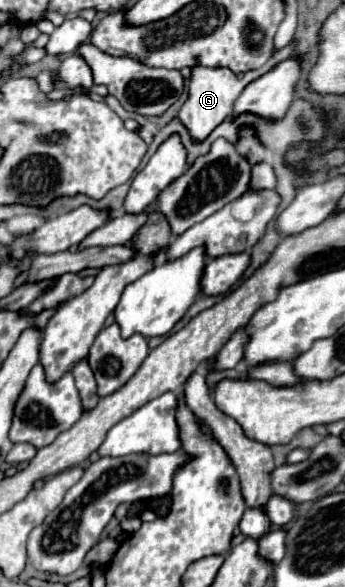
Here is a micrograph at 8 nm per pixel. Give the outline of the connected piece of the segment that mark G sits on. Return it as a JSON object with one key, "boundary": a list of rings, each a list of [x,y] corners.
{"boundary":[[[290,43],[284,47],[284,49],[276,51],[262,68],[251,70],[245,73],[243,77],[238,77],[238,75],[236,75],[234,71],[230,71],[228,67],[202,67],[200,63],[192,65],[192,67],[190,67],[190,79],[188,79],[188,87],[190,87],[190,89],[188,89],[188,99],[186,99],[186,103],[182,105],[182,109],[178,111],[180,121],[188,127],[188,131],[192,133],[192,137],[194,137],[196,141],[206,139],[206,137],[210,135],[210,131],[212,131],[216,125],[220,125],[220,123],[226,119],[226,115],[232,111],[234,101],[240,97],[242,89],[244,89],[248,83],[268,72],[274,65],[280,63],[280,61],[289,58],[295,49],[296,43]]]}

